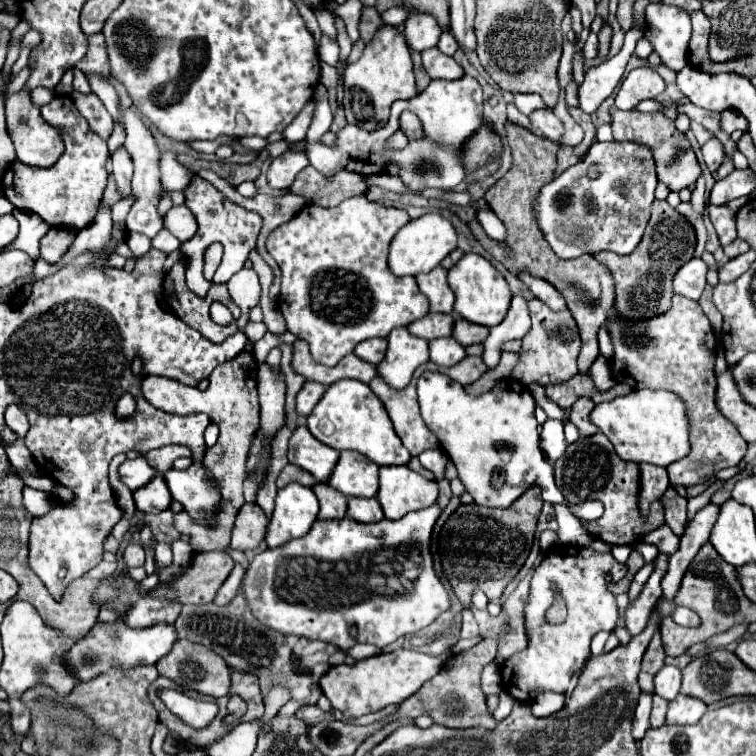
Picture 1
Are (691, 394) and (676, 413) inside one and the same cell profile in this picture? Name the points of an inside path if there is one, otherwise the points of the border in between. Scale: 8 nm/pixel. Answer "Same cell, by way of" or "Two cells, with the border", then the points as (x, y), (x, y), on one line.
Two cells, with the border (645, 389), (669, 390), (674, 394), (679, 394), (680, 398), (687, 404), (687, 415), (691, 423), (691, 432), (689, 433), (691, 450)

